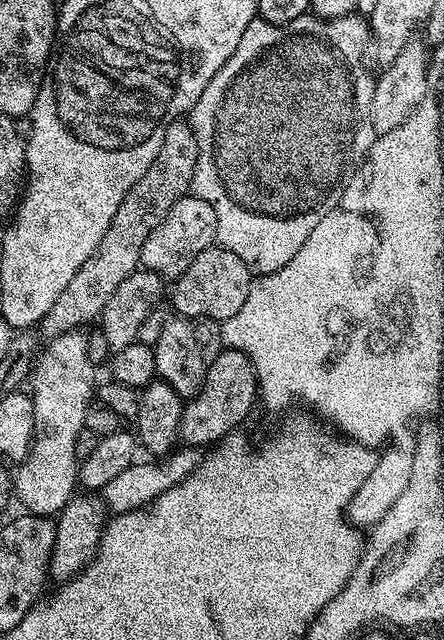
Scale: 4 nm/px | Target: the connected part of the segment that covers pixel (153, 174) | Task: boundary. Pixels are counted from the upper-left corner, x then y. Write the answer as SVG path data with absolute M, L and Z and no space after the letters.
M180 118L165 130L165 142L161 142L161 150L157 150L157 158L153 158L149 170L141 174L137 186L125 194L125 202L117 206L117 214L113 214L113 222L109 222L109 230L105 230L105 238L97 245L97 250L89 254L85 266L73 274L69 286L61 290L57 302L53 302L53 310L45 314L41 322L42 335L54 338L70 332L82 329L82 324L90 320L98 321L105 310L105 302L109 302L117 286L129 278L140 267L141 246L145 246L145 238L173 210L173 206L182 196L192 191L191 183L193 174L197 168L197 138L193 134L190 123Z

